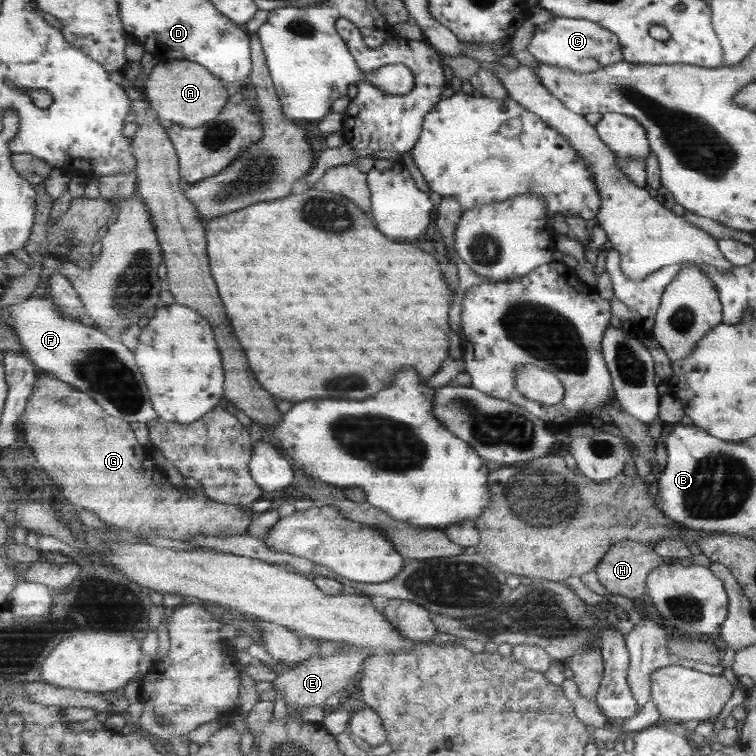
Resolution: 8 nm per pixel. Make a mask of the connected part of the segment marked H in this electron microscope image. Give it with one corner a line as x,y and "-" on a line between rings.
622,541
612,545
606,556
599,562
595,569
597,578
613,595
626,596
626,598
639,598
647,591
647,576
651,570
664,563
663,557
656,554
652,545
642,542

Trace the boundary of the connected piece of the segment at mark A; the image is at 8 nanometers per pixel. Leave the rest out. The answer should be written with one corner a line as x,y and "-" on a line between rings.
166,58
142,83
147,89
147,98
153,111
160,114
160,118
191,128
201,128
215,121
230,102
230,92
225,81
207,66
192,60

